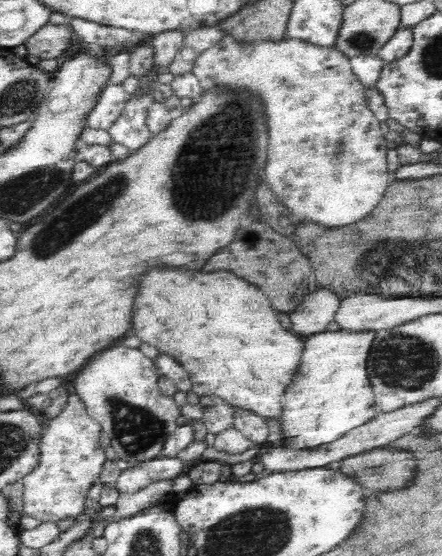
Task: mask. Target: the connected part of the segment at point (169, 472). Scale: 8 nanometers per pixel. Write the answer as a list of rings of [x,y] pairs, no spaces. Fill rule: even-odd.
[[[148,458],[144,460],[139,460],[139,464],[131,464],[131,466],[126,466],[121,469],[120,475],[117,480],[117,490],[118,491],[133,491],[141,490],[145,488],[150,482],[157,482],[158,480],[171,480],[179,476],[179,473],[186,466],[191,466],[191,464],[183,464],[183,462],[177,460],[176,458]]]

